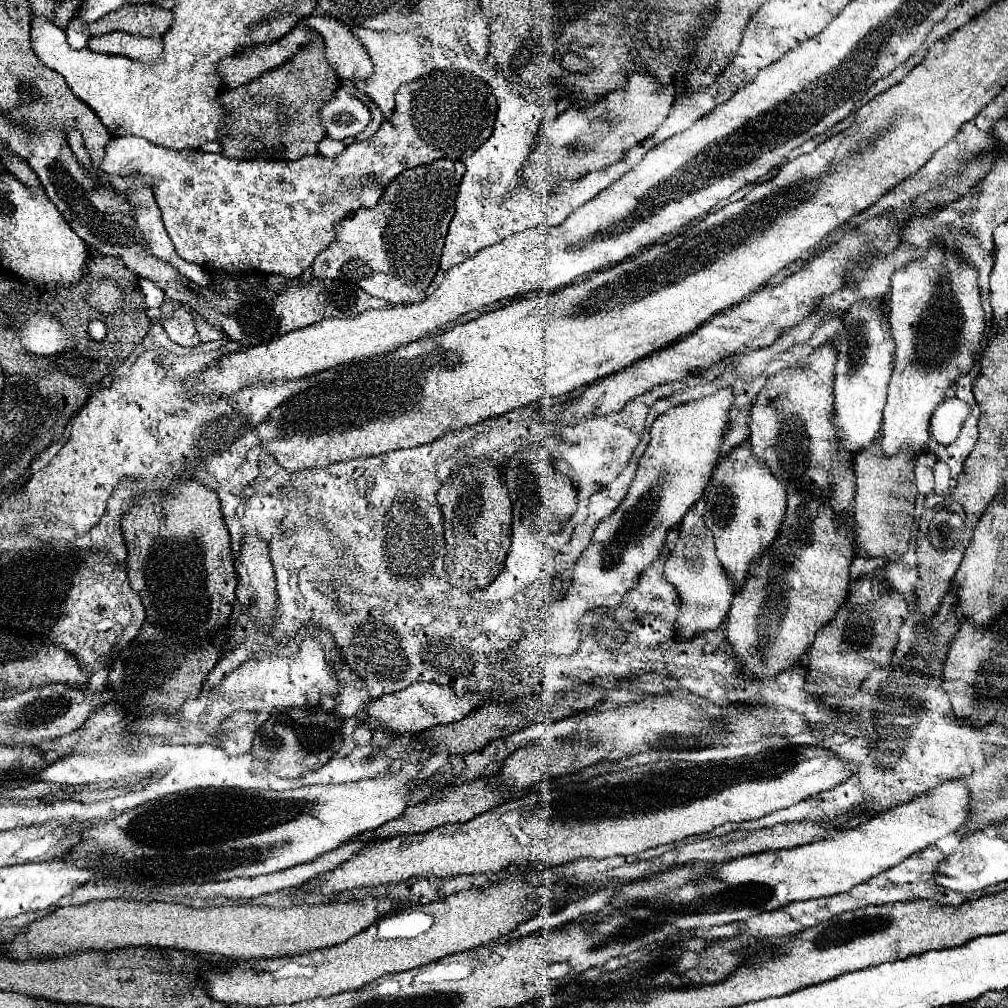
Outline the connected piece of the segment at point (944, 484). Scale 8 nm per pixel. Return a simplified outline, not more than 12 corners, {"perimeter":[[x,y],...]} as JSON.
{"perimeter":[[937,460],[935,494],[949,494],[949,466]]}

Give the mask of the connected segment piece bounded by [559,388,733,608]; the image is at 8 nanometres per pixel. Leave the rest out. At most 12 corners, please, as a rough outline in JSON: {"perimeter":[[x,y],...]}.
{"perimeter":[[731,388],[655,420],[561,606],[621,606],[703,498]]}

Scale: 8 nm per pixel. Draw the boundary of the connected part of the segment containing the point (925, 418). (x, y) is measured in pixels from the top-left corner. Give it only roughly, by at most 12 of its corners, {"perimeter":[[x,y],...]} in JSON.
{"perimeter":[[931,246],[891,278],[881,448],[927,450],[975,364],[977,272]]}

